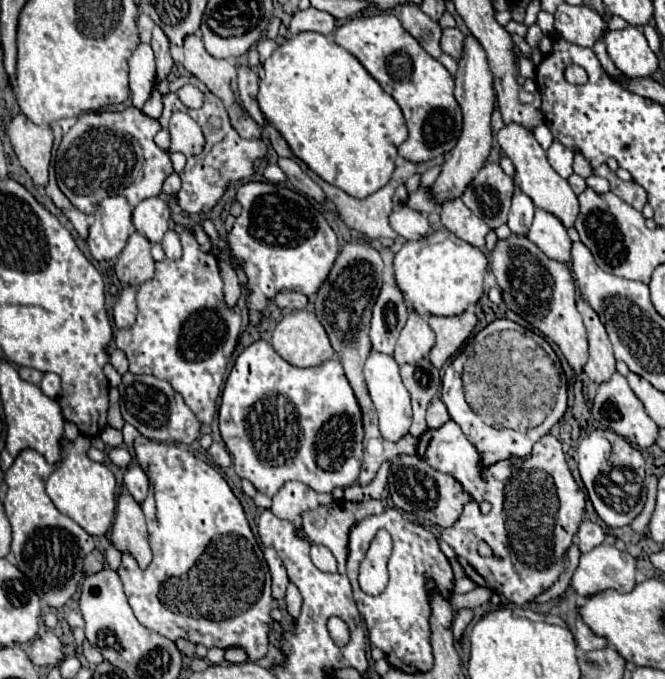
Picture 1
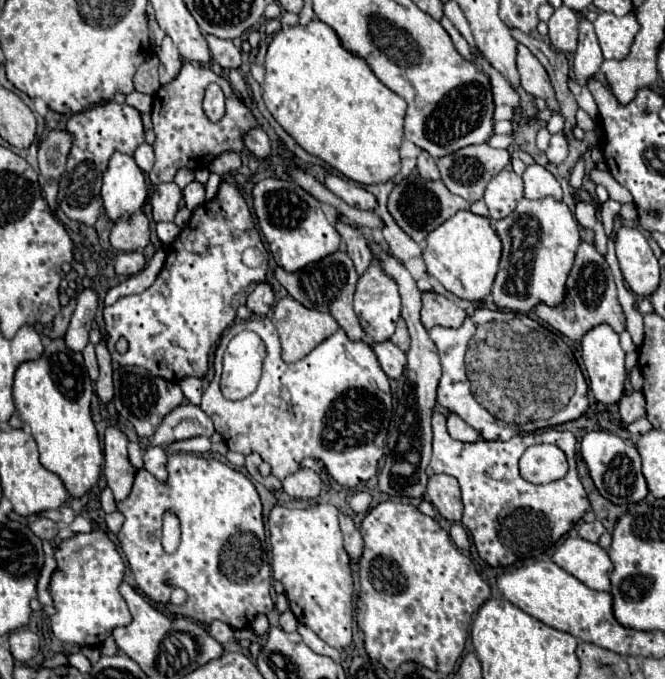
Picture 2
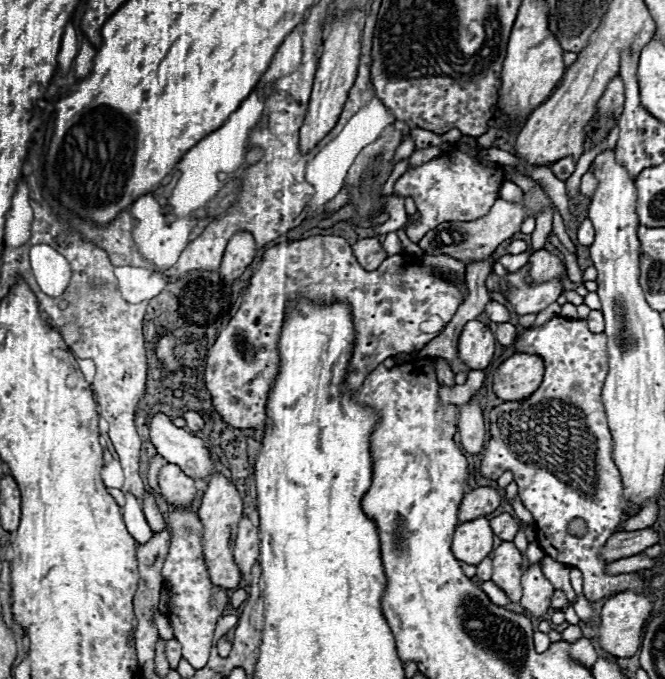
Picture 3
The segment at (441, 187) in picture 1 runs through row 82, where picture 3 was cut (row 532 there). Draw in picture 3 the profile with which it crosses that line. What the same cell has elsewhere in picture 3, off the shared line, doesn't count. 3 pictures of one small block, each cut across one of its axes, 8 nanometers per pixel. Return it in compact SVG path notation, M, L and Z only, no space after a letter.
M486 518L458 524L452 540L452 552L460 562L478 564L492 552L494 534Z

